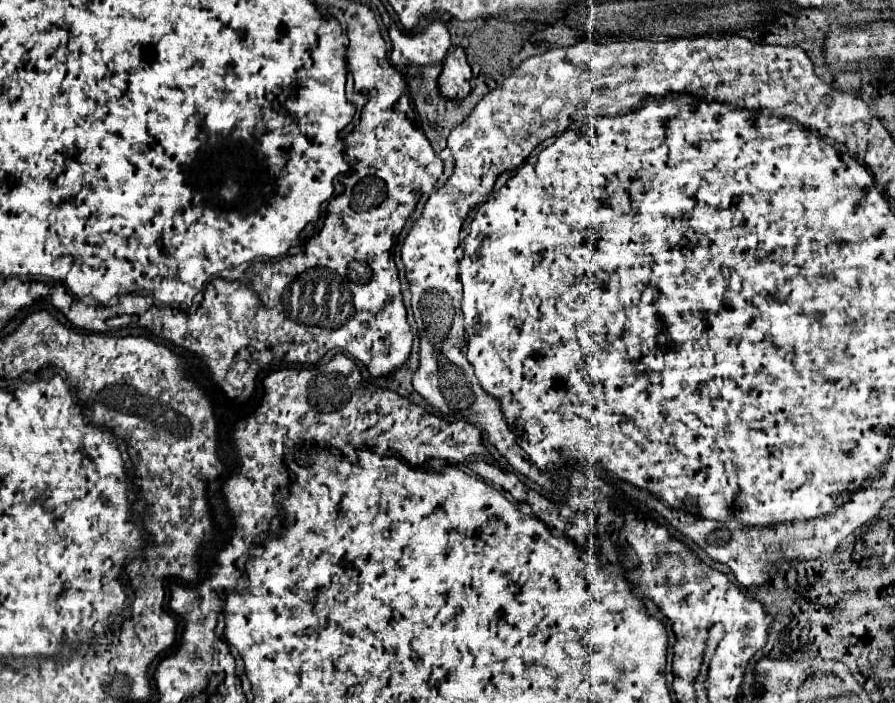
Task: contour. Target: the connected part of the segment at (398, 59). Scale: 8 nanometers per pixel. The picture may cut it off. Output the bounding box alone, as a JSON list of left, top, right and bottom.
[388,19,450,65]

